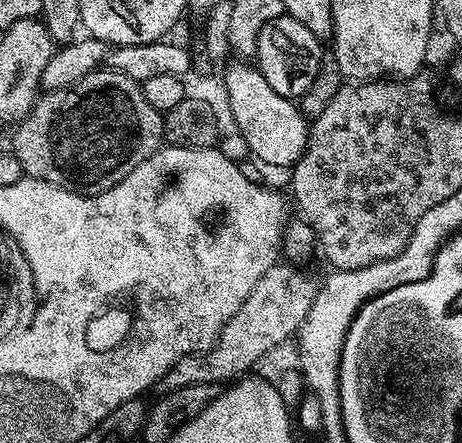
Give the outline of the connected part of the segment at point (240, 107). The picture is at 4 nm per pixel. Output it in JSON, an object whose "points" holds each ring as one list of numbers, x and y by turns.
{"points":[[233,60,228,70,223,70,223,96,232,112,232,121,235,132,246,139,249,154,261,166,277,165,287,170,295,165,296,161,306,151,308,142,309,118,300,112,299,104,291,97,283,97,266,83,255,64,245,63,243,60]]}

